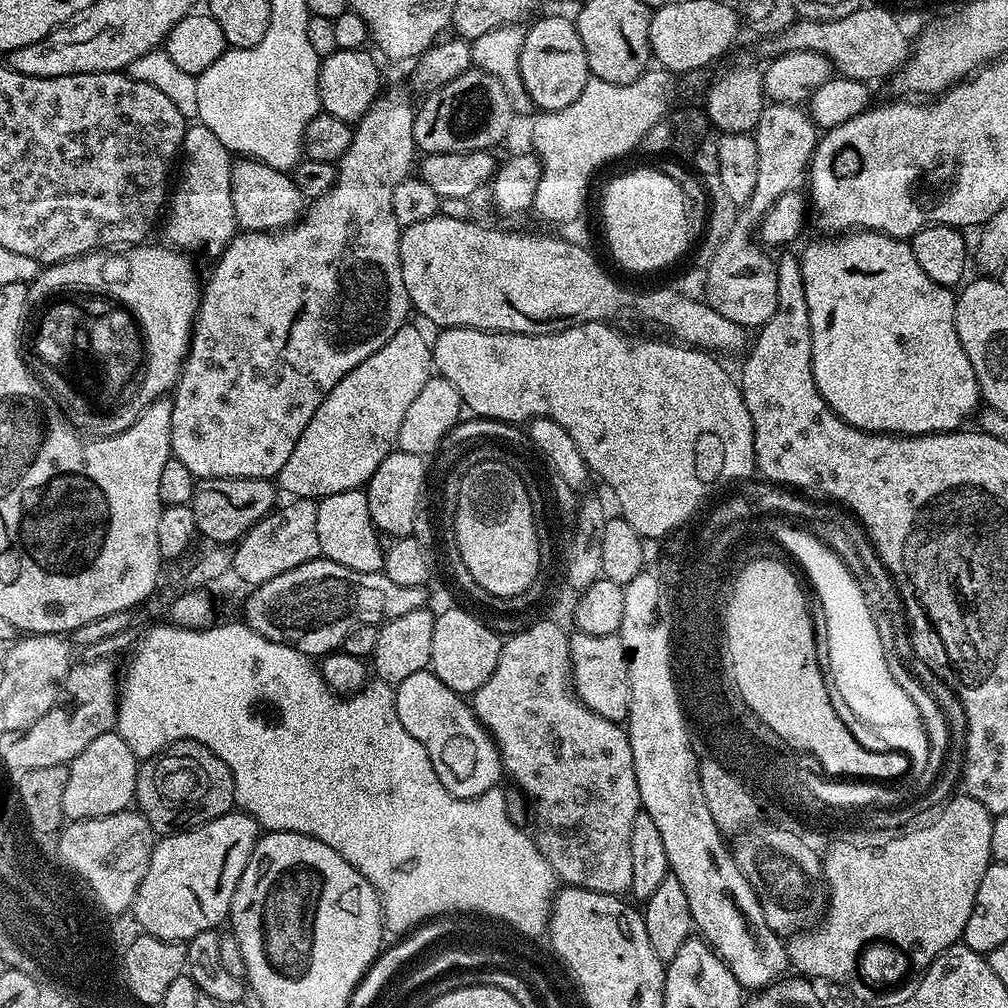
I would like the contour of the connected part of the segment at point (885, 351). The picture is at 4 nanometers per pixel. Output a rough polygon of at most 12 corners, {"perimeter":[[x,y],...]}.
{"perimeter":[[907,239],[800,256],[812,377],[863,432],[933,436],[982,397],[956,298]]}

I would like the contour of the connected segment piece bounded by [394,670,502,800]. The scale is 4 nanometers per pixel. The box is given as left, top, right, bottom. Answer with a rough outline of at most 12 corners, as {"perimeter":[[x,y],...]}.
{"perimeter":[[430,670],[395,685],[398,722],[438,782],[473,800],[501,783],[500,751]]}

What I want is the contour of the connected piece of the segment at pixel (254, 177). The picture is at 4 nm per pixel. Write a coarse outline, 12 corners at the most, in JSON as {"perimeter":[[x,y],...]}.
{"perimeter":[[247,158],[232,169],[236,223],[284,230],[306,208],[287,171]]}

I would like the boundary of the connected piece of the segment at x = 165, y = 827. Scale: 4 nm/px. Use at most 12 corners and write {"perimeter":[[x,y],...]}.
{"perimeter":[[177,742],[139,765],[135,798],[153,832],[233,811],[218,754]]}

